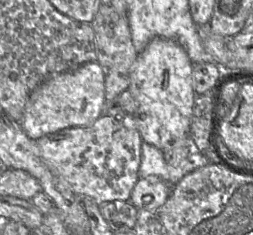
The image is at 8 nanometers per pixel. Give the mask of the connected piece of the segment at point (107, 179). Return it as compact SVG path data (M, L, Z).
M105 114L90 126L62 129L36 140L42 159L52 171L62 177L80 197L90 197L98 204L124 203L130 200L131 192L139 179L142 142L133 115L113 117Z

